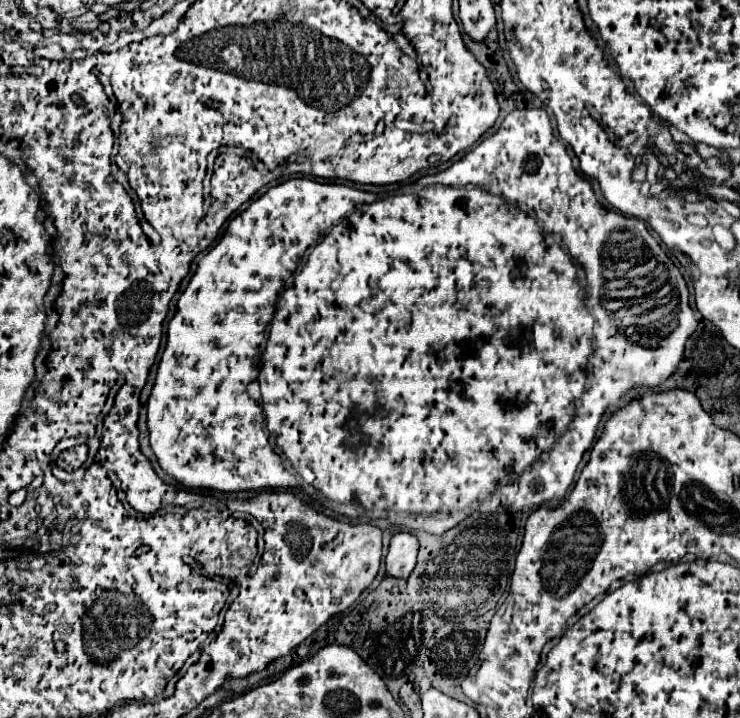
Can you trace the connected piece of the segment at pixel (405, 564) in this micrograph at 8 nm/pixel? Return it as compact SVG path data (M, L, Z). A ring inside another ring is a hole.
M396 533L390 539L386 555L386 573L392 577L408 577L416 565L418 539L412 533Z

